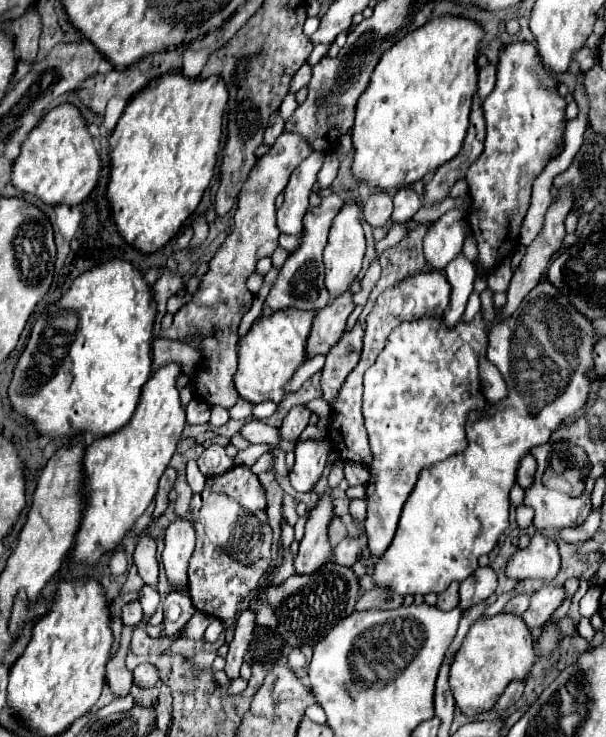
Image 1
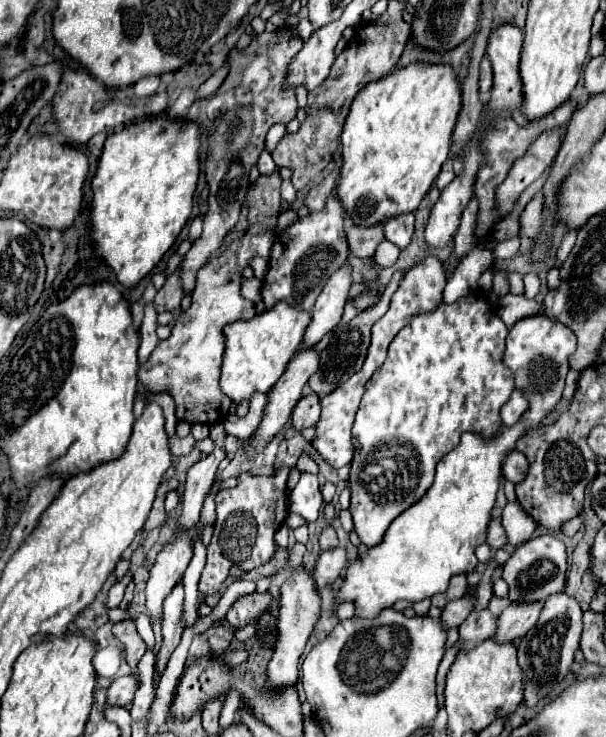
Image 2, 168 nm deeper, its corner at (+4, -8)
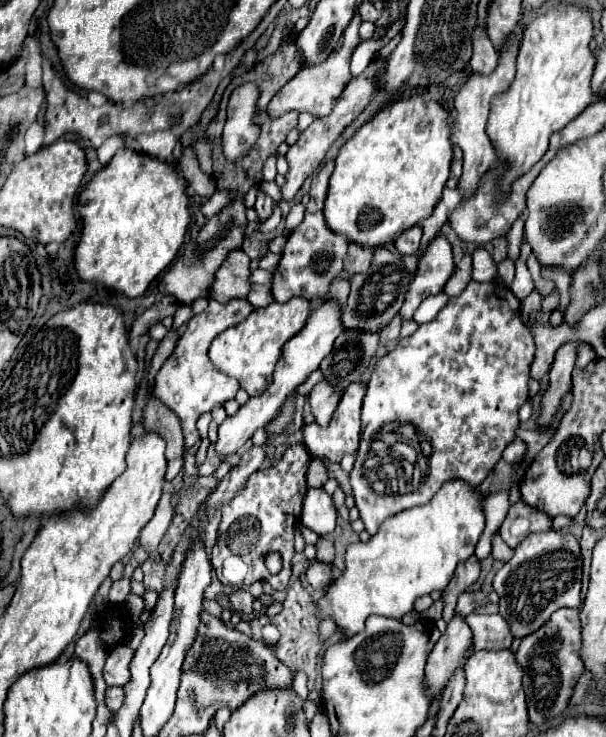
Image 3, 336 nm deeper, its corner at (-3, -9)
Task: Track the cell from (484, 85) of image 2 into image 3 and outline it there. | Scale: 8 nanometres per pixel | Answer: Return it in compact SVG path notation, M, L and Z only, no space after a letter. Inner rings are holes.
M475 26L473 30L473 58L469 64L475 72L481 74L489 74L497 66L497 50L493 48L485 28L481 26Z

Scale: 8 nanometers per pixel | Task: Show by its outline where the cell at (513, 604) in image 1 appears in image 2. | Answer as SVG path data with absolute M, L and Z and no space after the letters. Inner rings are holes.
M490 609L474 611L468 615L468 619L460 625L460 639L464 641L462 649L472 649L478 645L478 641L484 641L486 637L492 637L498 627L498 617L490 613Z

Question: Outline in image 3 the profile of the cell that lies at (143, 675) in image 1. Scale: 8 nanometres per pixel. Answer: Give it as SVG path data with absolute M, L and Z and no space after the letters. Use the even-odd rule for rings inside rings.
M117 686L107 688L107 692L105 692L105 706L115 714L123 706L123 698L125 698L123 688L117 688Z

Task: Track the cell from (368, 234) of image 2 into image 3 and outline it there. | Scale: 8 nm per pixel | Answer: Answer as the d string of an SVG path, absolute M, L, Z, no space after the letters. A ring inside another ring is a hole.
M349 244L349 252L347 252L347 258L345 258L345 266L343 270L353 276L357 272L365 272L371 264L371 258L373 258L373 252L375 250L367 250L367 248L361 248L357 244Z

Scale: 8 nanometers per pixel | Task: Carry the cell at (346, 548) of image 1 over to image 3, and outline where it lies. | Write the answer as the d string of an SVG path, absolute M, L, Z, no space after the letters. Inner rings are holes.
M313 562L311 568L305 574L305 580L315 590L327 588L329 582L331 582L331 566L329 564L323 564L323 562Z

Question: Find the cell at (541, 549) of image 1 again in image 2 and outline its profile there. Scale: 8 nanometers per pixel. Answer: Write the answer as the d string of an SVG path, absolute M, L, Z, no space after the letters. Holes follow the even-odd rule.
M540 535L516 547L510 559L504 563L502 579L508 583L508 597L516 603L520 601L544 601L554 593L564 589L566 579L566 549L560 539L554 535Z

